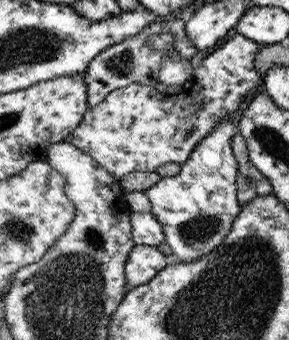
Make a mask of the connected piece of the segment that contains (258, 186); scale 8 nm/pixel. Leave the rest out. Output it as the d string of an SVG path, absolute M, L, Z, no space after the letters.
M241 134L234 135L233 150L239 163L237 177L239 205L242 207L260 195L271 195L273 184L259 172L259 169L255 168L254 162L250 159L246 140Z

